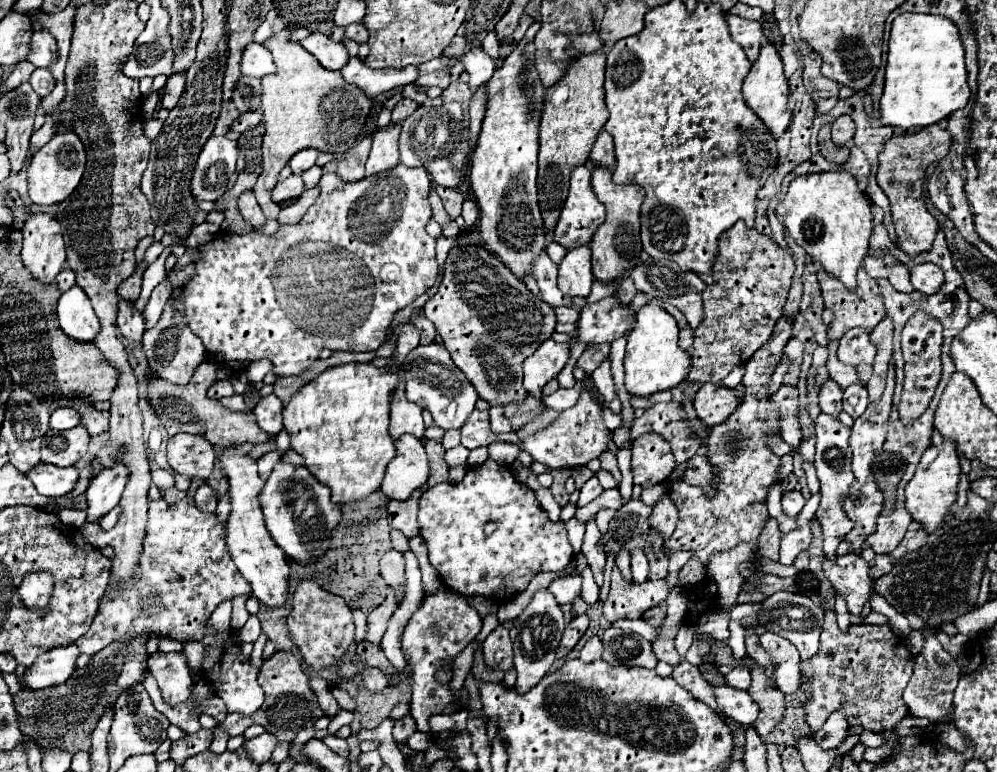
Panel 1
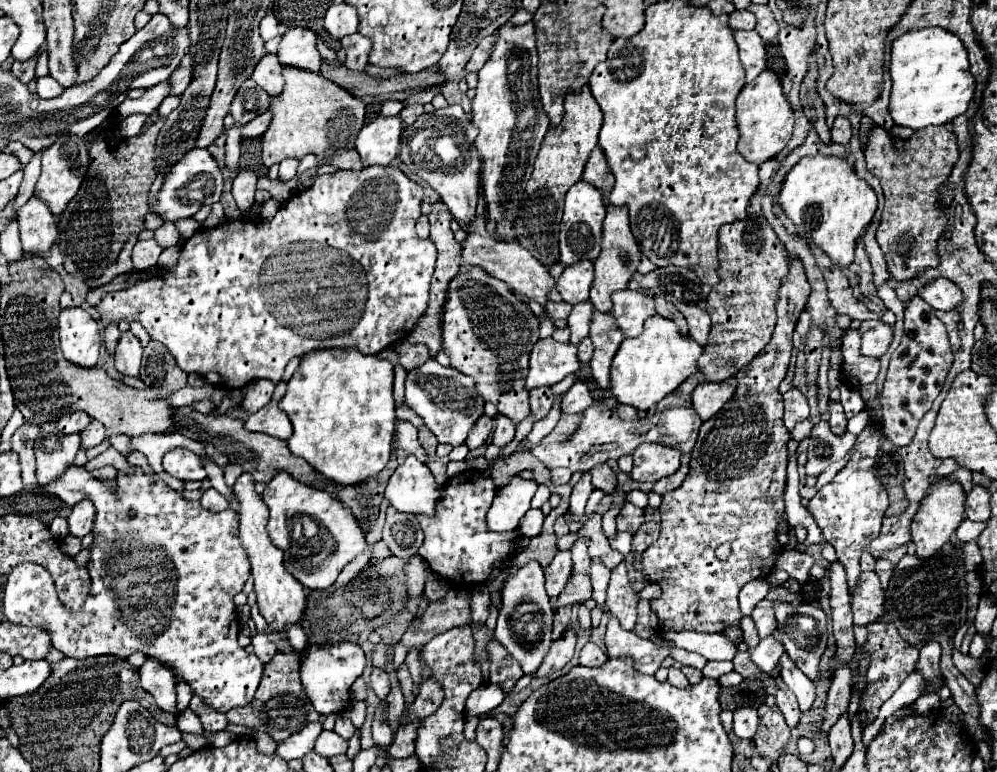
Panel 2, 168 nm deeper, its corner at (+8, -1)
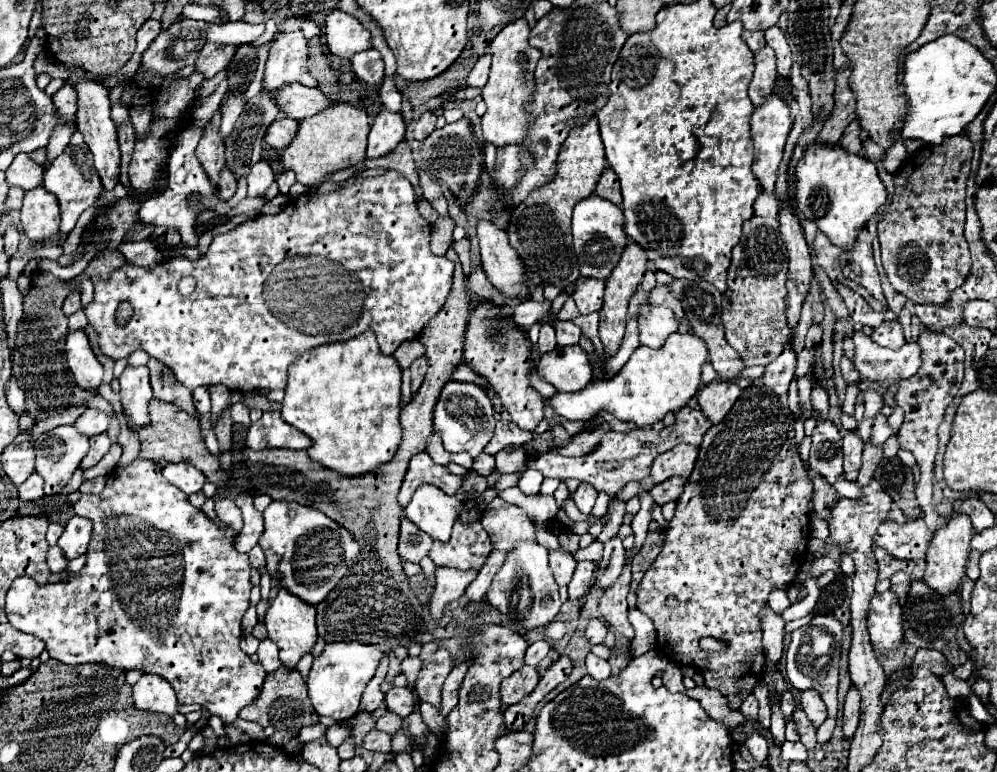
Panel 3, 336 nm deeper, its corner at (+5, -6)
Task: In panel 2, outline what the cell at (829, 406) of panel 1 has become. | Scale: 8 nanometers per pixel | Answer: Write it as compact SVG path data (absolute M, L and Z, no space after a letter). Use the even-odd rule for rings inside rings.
M832 403L830 405L830 427L832 427L832 433L834 435L842 435L846 433L846 415L844 415L844 409L840 403Z

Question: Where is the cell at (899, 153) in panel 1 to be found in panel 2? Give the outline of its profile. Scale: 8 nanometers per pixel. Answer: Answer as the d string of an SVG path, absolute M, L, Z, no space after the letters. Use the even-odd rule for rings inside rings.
M940 125L914 131L910 139L896 139L888 131L874 127L864 155L868 171L880 177L886 197L876 241L884 253L888 271L896 281L918 277L928 267L938 265L938 239L948 223L946 209L940 205L940 185L946 183L960 155L956 135Z

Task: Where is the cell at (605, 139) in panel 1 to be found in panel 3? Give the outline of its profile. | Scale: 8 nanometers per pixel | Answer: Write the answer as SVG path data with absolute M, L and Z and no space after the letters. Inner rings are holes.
M605 168L603 174L599 176L597 180L597 186L595 186L595 194L621 206L621 190L619 190L619 180L615 176L615 172L611 168Z

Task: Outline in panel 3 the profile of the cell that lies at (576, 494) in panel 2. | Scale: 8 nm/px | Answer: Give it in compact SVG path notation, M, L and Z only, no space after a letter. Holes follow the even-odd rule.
M581 482L581 486L577 488L577 492L573 494L573 500L577 504L577 508L583 512L583 514L589 514L593 504L595 504L595 498L597 498L597 490L593 490L591 484L585 484Z

